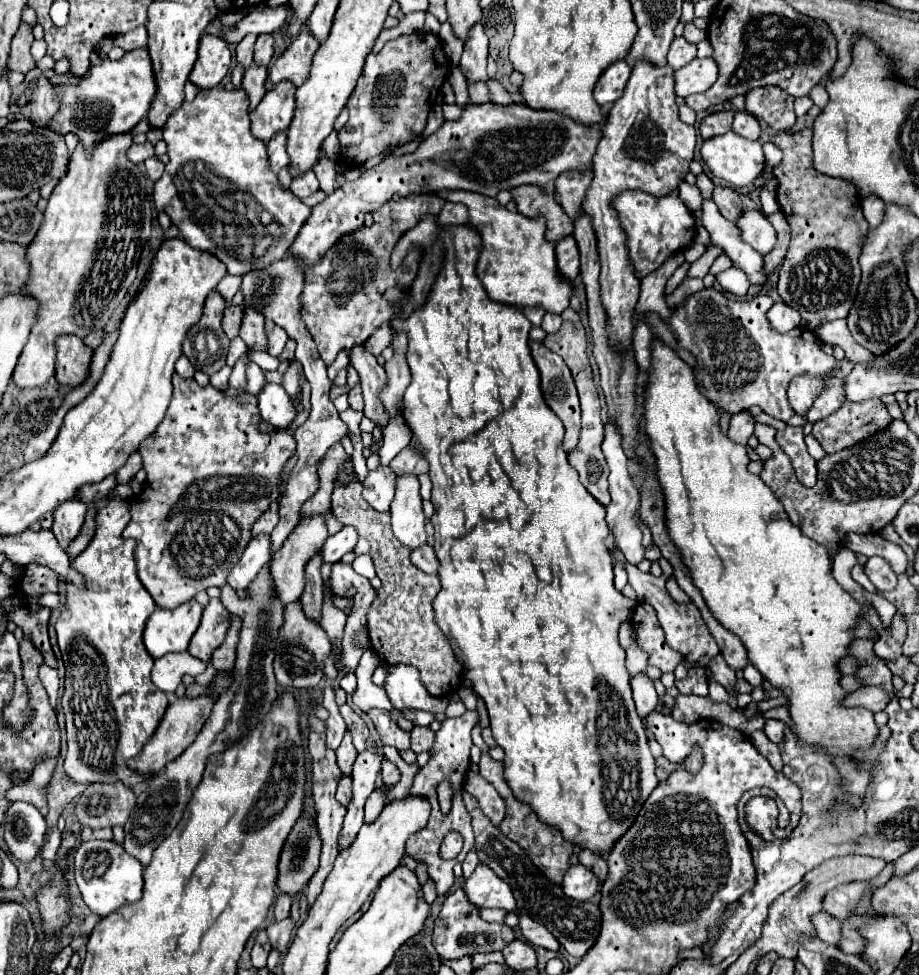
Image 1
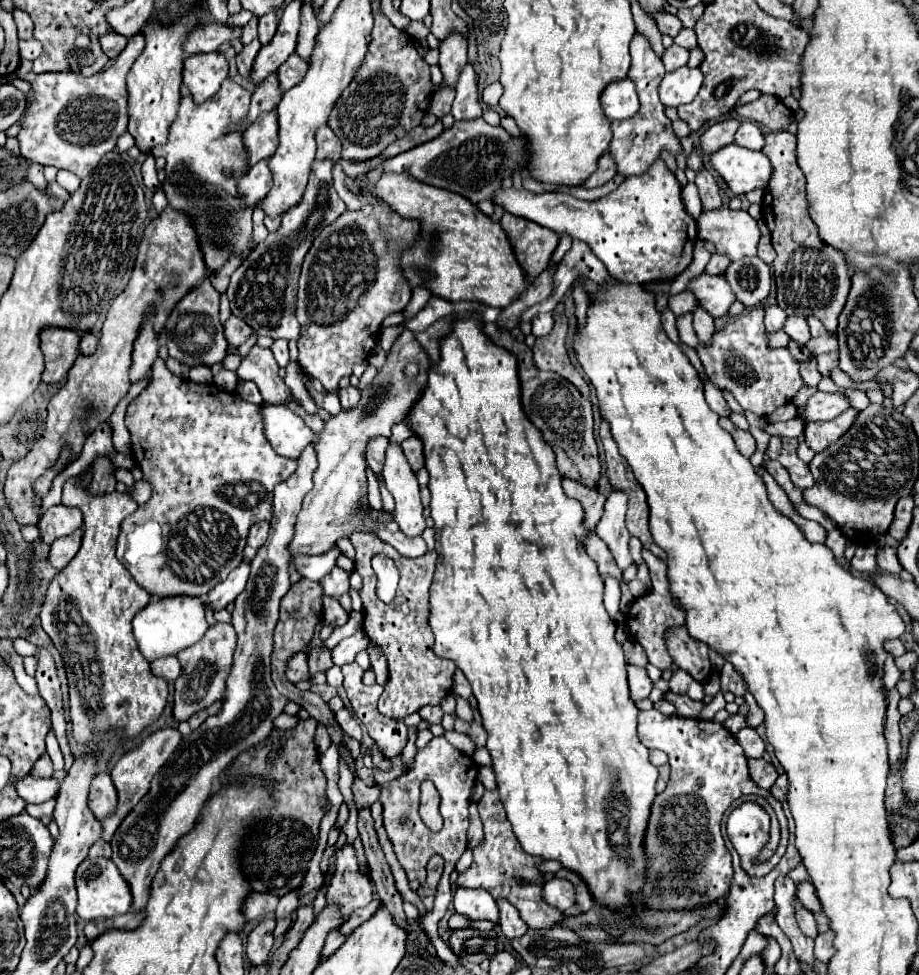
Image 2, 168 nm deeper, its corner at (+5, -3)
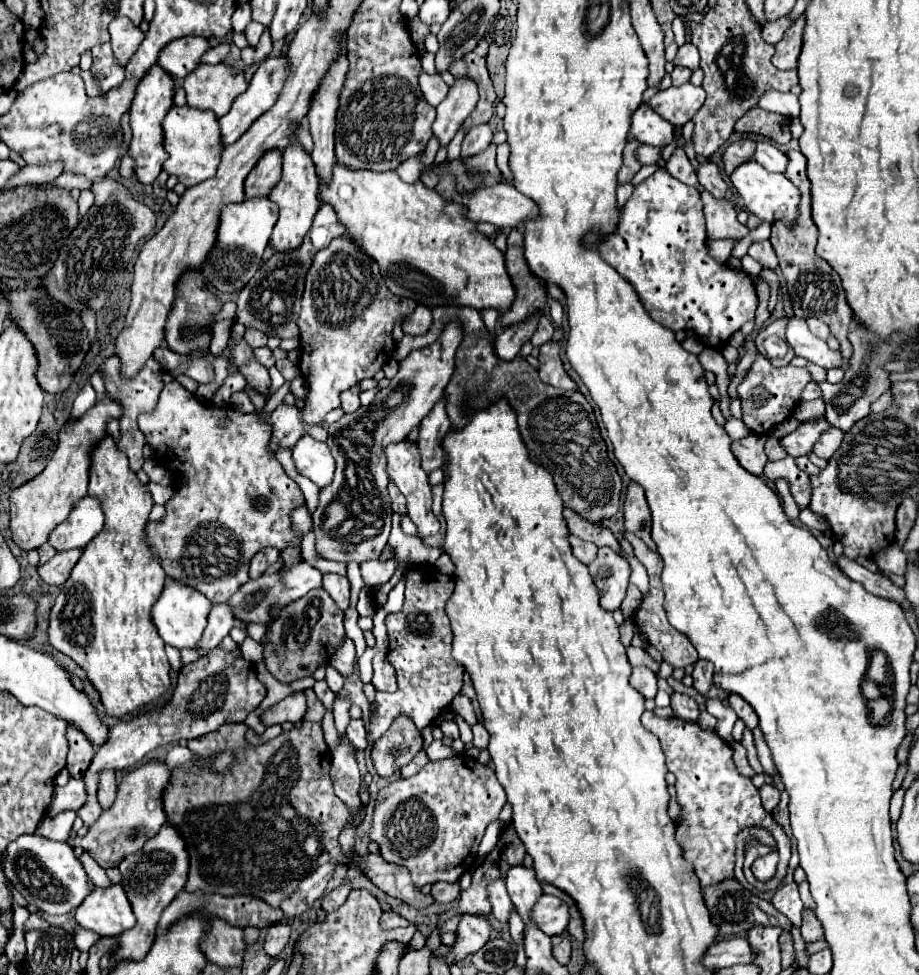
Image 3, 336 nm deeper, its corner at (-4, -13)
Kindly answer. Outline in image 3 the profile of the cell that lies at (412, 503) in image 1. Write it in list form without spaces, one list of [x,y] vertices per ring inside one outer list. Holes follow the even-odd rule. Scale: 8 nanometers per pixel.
[[[400,441],[400,443],[392,443],[386,449],[386,457],[388,457],[388,475],[390,479],[394,479],[394,483],[398,485],[398,489],[402,491],[402,495],[406,497],[406,509],[410,519],[414,521],[416,529],[418,529],[418,537],[426,539],[438,533],[440,523],[432,513],[432,495],[430,495],[430,485],[428,485],[428,475],[422,471],[420,467],[420,453],[418,447],[410,441]]]

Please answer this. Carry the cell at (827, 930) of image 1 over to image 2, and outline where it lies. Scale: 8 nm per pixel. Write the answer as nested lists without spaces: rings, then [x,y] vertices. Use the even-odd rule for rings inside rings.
[[[801,907],[801,909],[795,911],[795,919],[797,919],[799,929],[801,929],[807,937],[817,937],[817,923],[815,923],[815,917],[813,917],[811,911],[807,911],[805,907]]]

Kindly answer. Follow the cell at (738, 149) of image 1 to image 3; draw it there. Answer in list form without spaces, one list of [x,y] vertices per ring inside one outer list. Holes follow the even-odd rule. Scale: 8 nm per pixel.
[[[750,159],[750,161],[746,161],[746,163],[742,163],[740,167],[734,169],[734,173],[730,175],[730,181],[738,189],[746,209],[750,213],[758,215],[762,221],[768,221],[768,223],[774,223],[774,221],[780,221],[780,219],[794,221],[798,201],[800,201],[800,193],[798,193],[796,185],[792,185],[792,181],[788,181],[782,173],[766,171],[760,163]]]

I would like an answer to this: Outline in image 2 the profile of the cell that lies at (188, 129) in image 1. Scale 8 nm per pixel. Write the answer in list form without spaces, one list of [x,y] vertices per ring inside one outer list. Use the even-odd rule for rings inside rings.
[[[225,79],[219,93],[213,95],[211,99],[207,99],[201,105],[195,105],[191,97],[183,97],[179,103],[179,111],[175,121],[169,127],[169,139],[165,145],[153,149],[153,157],[165,157],[167,161],[167,179],[163,183],[165,195],[171,203],[171,207],[185,211],[191,215],[195,229],[199,233],[199,241],[201,241],[201,251],[207,263],[207,269],[211,269],[211,273],[215,273],[217,269],[223,267],[223,263],[229,259],[231,253],[241,253],[243,257],[247,257],[249,249],[247,249],[247,241],[251,239],[251,211],[243,211],[243,205],[239,205],[239,193],[235,191],[235,183],[245,175],[247,167],[243,167],[243,141],[241,135],[229,133],[225,135],[225,127],[231,123],[237,123],[239,119],[243,119],[243,115],[247,115],[247,107],[251,101],[251,93],[245,91],[243,87],[239,87],[235,81]],[[229,167],[233,169],[233,177],[223,175],[223,169]]]

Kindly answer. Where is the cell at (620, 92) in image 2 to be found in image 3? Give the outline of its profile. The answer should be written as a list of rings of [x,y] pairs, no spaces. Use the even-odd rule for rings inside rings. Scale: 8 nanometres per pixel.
[[[642,103],[630,117],[630,135],[640,143],[664,147],[674,137],[674,127],[664,121],[648,103]]]

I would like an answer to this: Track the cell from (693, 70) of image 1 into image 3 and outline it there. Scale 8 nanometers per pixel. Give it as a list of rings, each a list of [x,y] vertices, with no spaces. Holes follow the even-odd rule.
[[[684,83],[680,87],[668,87],[664,91],[658,91],[648,101],[648,105],[656,109],[656,113],[662,115],[666,121],[670,121],[674,127],[682,127],[704,105],[704,99],[706,93],[702,87]]]

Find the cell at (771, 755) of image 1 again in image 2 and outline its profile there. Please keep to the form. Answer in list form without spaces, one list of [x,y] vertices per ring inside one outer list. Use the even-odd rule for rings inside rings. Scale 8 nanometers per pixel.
[[[751,759],[749,761],[749,775],[761,789],[771,789],[777,779],[775,767],[771,763],[767,763],[765,759]]]

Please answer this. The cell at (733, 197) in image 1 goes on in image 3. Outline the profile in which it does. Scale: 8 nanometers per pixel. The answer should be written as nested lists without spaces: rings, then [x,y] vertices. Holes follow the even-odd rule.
[[[712,161],[700,165],[700,169],[698,169],[698,181],[700,181],[700,185],[702,185],[708,193],[712,193],[716,199],[724,199],[728,185],[724,183],[724,179],[722,179],[722,175],[720,175],[718,165],[714,165]]]

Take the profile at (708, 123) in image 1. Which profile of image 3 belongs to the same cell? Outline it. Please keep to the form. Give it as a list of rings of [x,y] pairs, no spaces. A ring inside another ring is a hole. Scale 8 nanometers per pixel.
[[[740,139],[740,141],[730,143],[722,155],[726,175],[730,175],[738,165],[750,161],[754,155],[754,147],[756,147],[756,143],[752,139]]]

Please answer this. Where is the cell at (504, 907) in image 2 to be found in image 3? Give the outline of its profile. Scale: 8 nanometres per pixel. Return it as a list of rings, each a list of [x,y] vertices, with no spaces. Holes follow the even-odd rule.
[[[494,881],[492,885],[488,885],[488,895],[490,895],[490,903],[492,903],[492,915],[502,925],[508,925],[510,913],[514,909],[514,903],[508,897],[508,891],[506,891],[504,881]]]

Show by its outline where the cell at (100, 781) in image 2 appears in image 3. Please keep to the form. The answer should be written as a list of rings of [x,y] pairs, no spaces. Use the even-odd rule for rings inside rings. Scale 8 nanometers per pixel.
[[[104,771],[100,775],[100,787],[98,787],[98,803],[102,805],[102,809],[110,809],[110,805],[114,805],[116,799],[116,779],[114,779],[114,771]]]

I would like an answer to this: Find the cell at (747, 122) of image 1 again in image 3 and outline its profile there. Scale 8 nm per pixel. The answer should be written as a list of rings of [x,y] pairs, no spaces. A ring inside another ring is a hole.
[[[758,141],[756,143],[756,151],[754,151],[754,159],[768,171],[774,173],[784,173],[788,157],[784,151],[780,151],[776,145],[772,145],[770,141]]]

